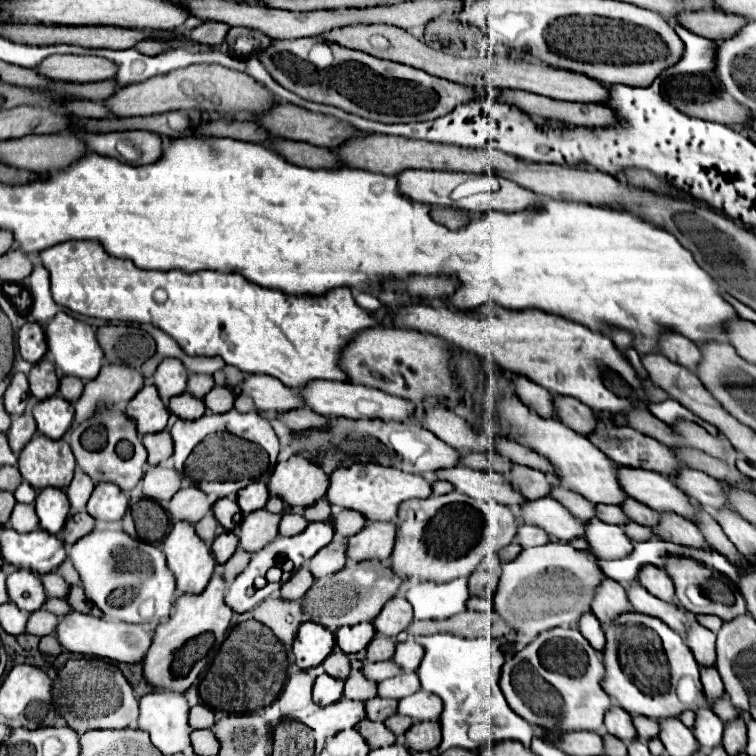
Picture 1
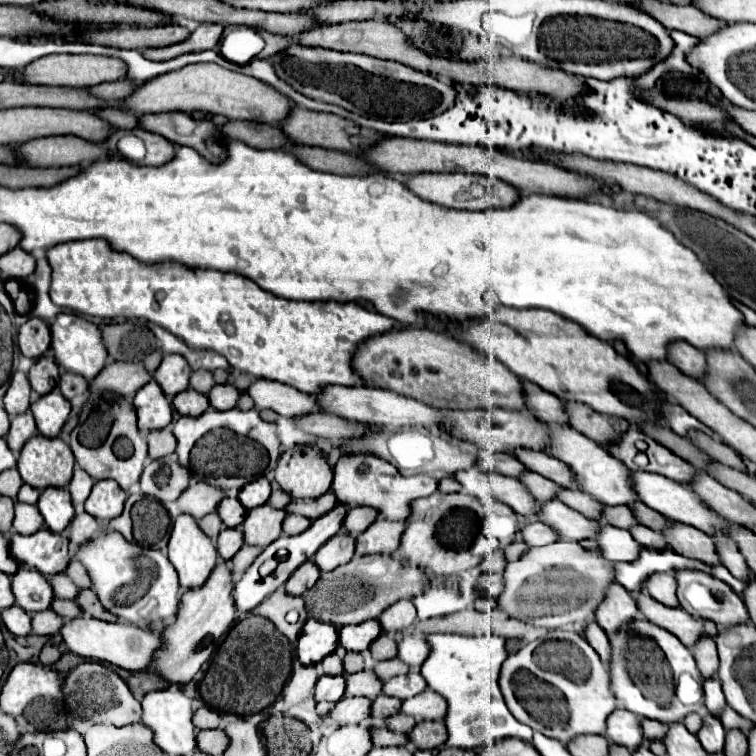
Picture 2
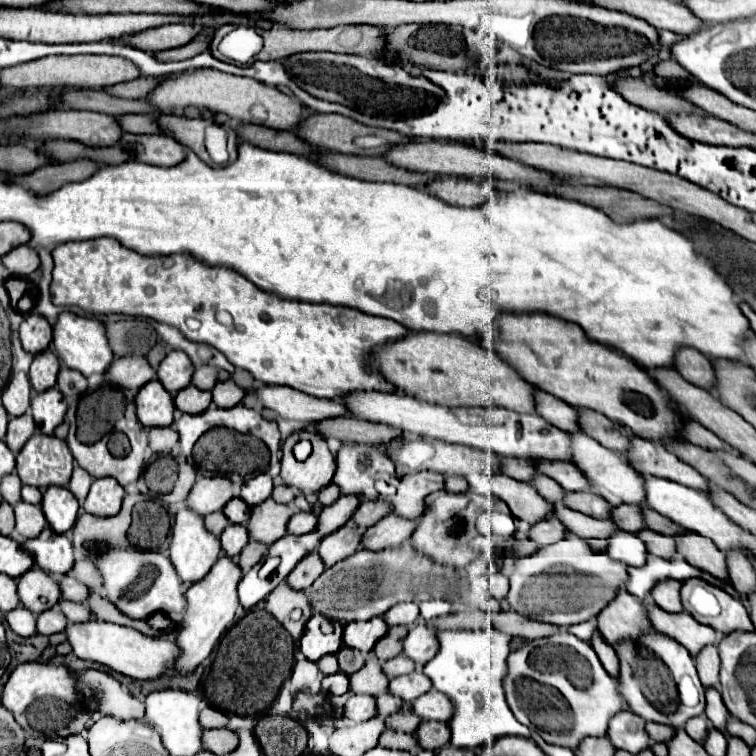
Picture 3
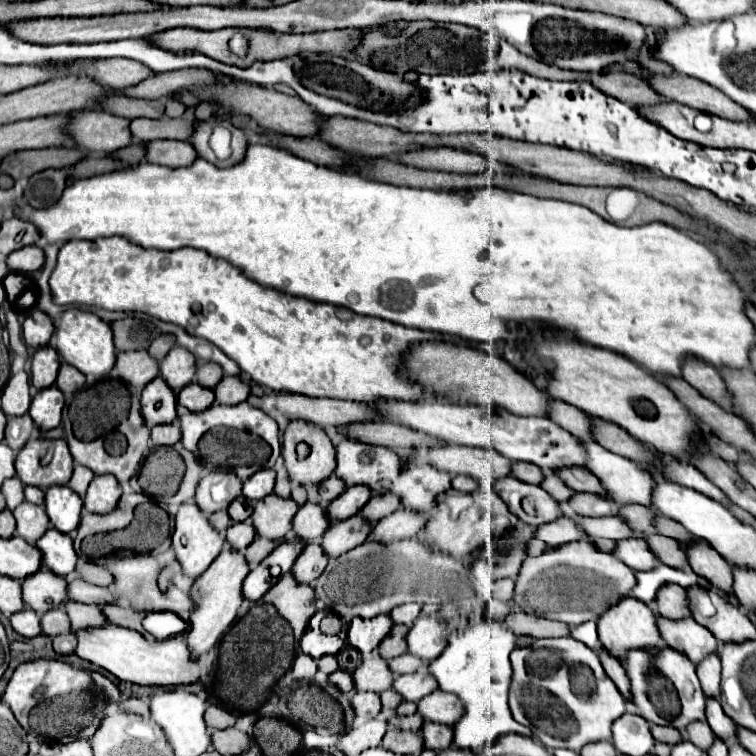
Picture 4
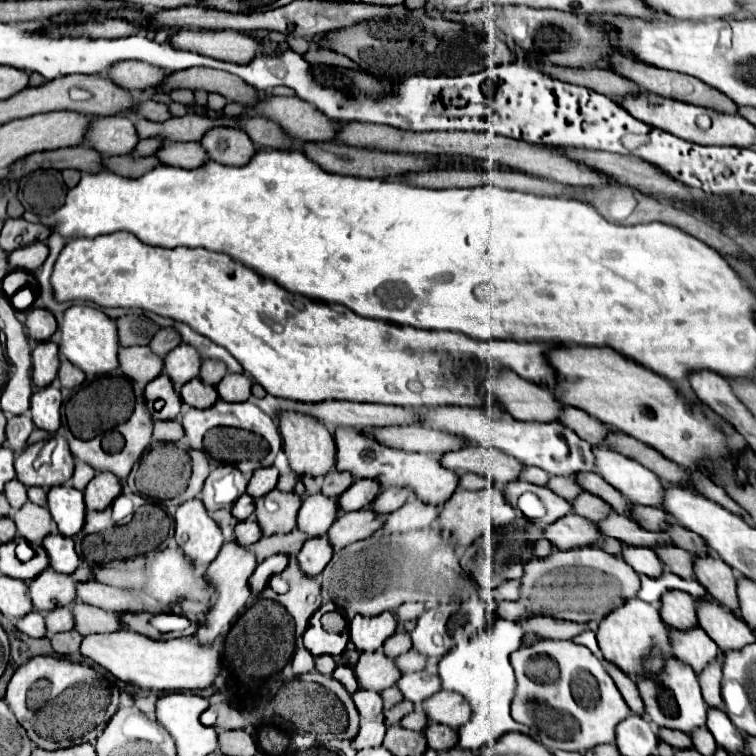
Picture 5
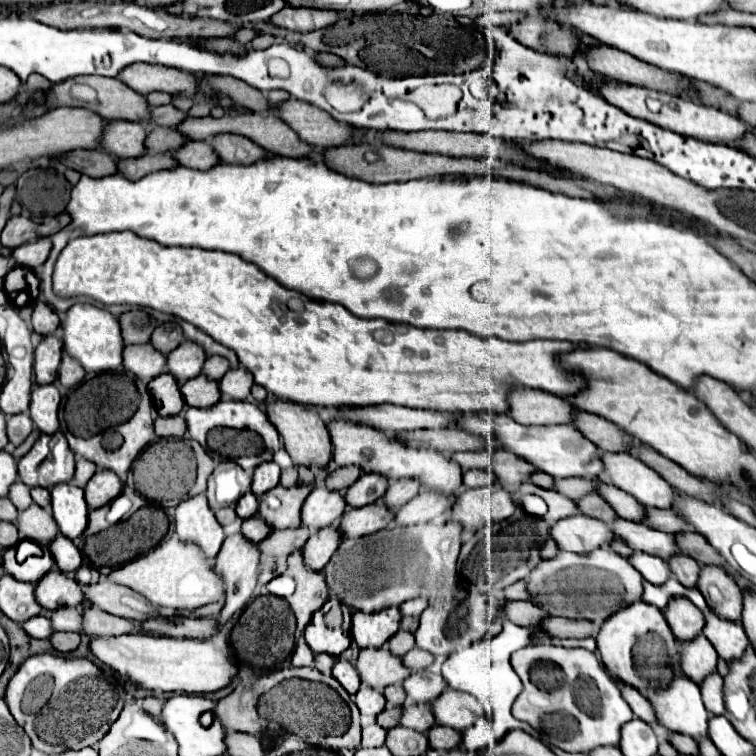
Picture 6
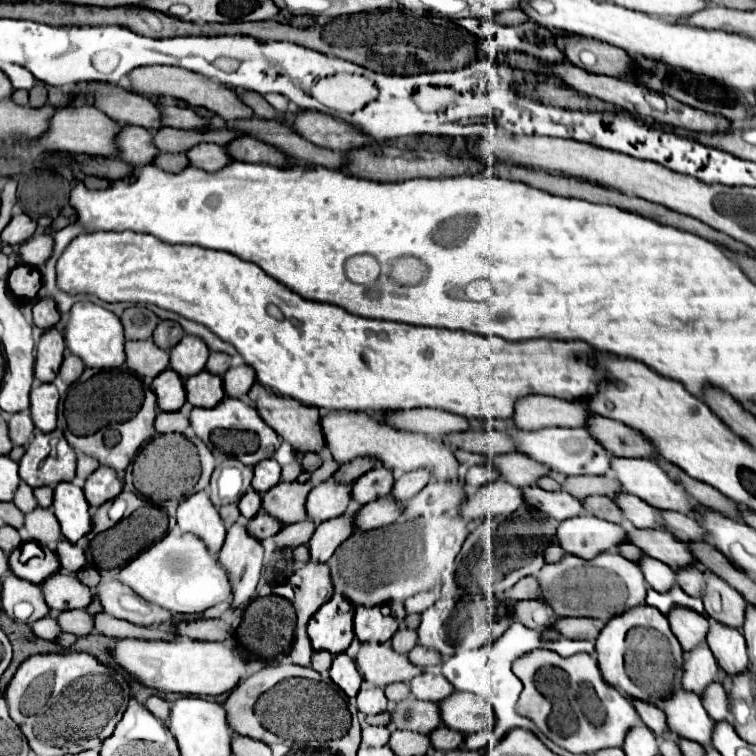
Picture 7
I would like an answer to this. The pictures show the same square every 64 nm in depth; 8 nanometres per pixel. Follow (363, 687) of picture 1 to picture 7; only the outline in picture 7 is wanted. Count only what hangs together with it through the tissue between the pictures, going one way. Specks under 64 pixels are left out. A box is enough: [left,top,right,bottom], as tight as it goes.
[356,642,422,688]

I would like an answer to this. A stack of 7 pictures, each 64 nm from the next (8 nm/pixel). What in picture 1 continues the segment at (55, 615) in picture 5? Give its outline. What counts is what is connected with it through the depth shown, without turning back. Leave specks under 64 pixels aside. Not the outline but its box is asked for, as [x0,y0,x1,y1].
[26,610,58,636]

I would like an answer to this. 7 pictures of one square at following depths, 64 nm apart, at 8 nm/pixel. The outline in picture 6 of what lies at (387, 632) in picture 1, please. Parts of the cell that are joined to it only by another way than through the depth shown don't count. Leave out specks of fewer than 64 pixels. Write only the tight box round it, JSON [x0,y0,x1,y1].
[400,598,428,618]

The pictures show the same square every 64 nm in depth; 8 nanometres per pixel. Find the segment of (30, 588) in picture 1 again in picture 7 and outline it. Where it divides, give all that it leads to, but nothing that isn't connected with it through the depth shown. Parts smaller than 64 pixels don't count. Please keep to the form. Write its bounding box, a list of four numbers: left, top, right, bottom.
[40,572,92,610]

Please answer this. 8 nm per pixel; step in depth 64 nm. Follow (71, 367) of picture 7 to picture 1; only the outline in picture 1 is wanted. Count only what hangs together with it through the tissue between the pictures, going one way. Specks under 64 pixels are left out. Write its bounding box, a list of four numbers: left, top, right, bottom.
[58,376,84,404]

